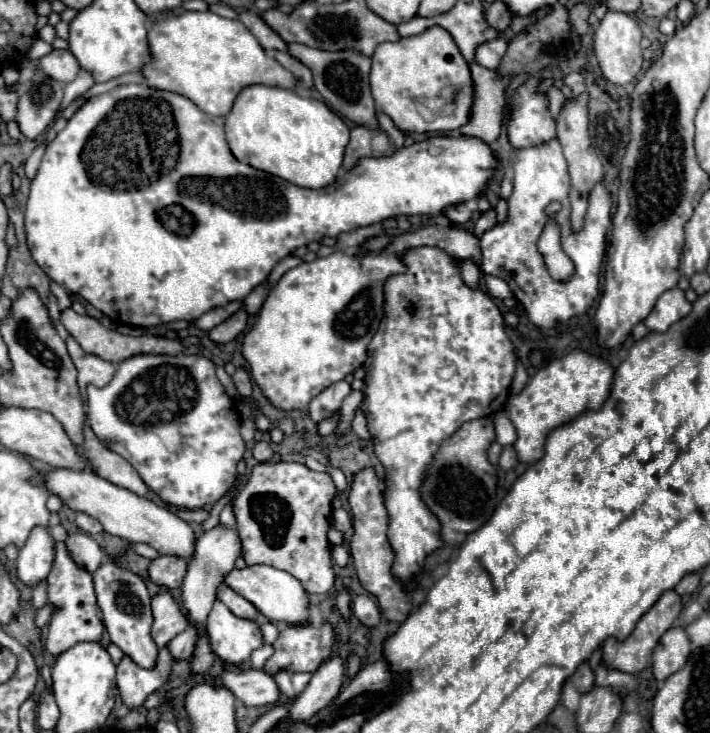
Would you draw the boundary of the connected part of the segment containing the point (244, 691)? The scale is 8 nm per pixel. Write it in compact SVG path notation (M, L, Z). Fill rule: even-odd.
M257 669L239 671L239 673L225 671L221 675L221 681L247 707L261 707L261 705L275 703L281 695L273 677Z

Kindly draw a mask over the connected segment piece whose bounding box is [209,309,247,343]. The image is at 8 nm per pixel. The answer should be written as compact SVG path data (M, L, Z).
M239 309L227 321L223 321L217 327L213 327L209 331L209 339L215 341L215 343L229 343L229 341L233 341L245 329L245 325L247 325L247 311Z

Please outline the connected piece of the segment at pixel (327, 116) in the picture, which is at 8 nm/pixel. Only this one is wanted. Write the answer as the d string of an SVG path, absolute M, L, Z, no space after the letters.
M249 85L237 95L233 109L225 117L225 137L227 137L231 153L241 163L253 165L255 169L277 175L293 185L299 185L299 187L323 189L325 185L331 185L337 177L337 171L343 161L343 151L349 141L349 127L323 101L297 95L291 89Z

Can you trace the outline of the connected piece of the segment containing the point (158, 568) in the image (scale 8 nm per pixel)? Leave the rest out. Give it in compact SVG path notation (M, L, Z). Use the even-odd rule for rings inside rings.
M159 555L149 565L149 579L169 591L179 589L187 571L187 561L177 555Z

